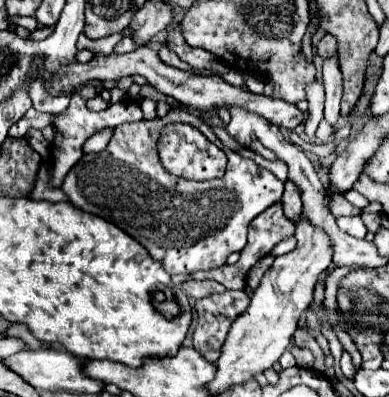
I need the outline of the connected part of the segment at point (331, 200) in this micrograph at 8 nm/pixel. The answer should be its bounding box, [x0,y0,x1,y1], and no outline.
[328,195,360,217]

